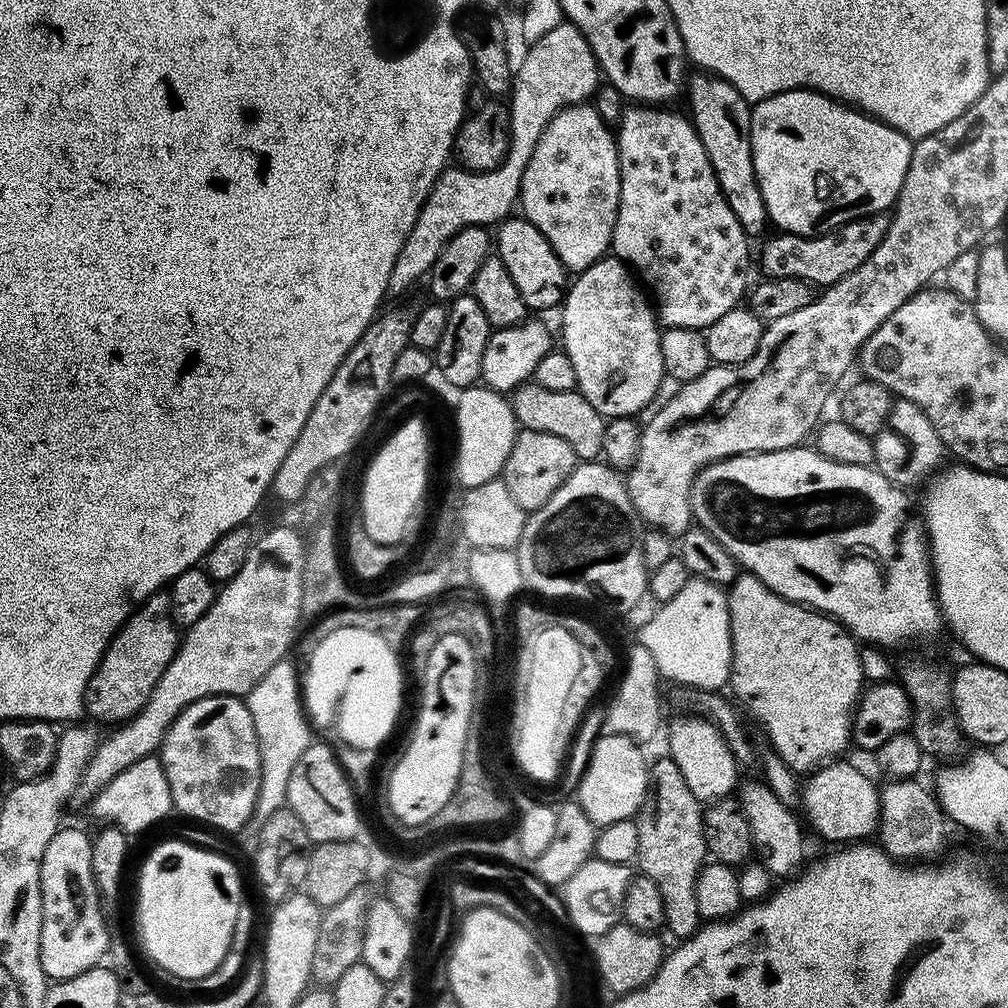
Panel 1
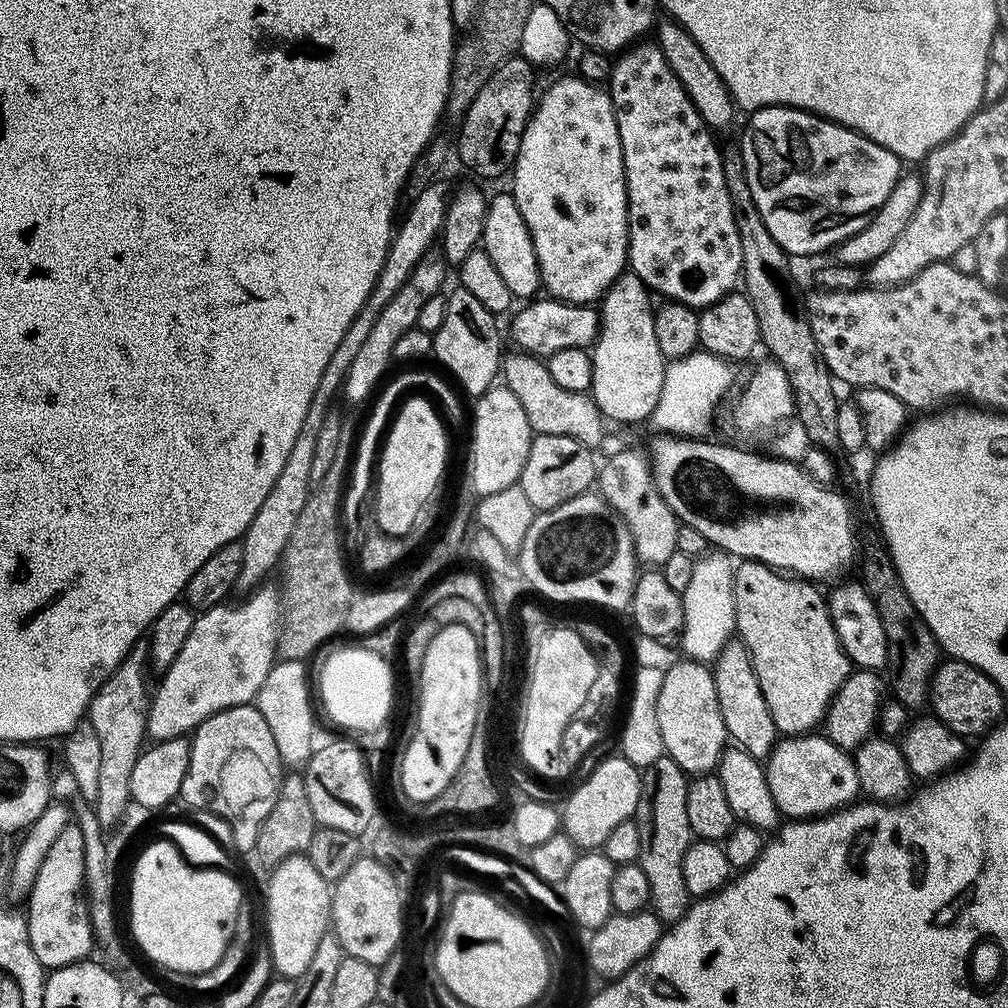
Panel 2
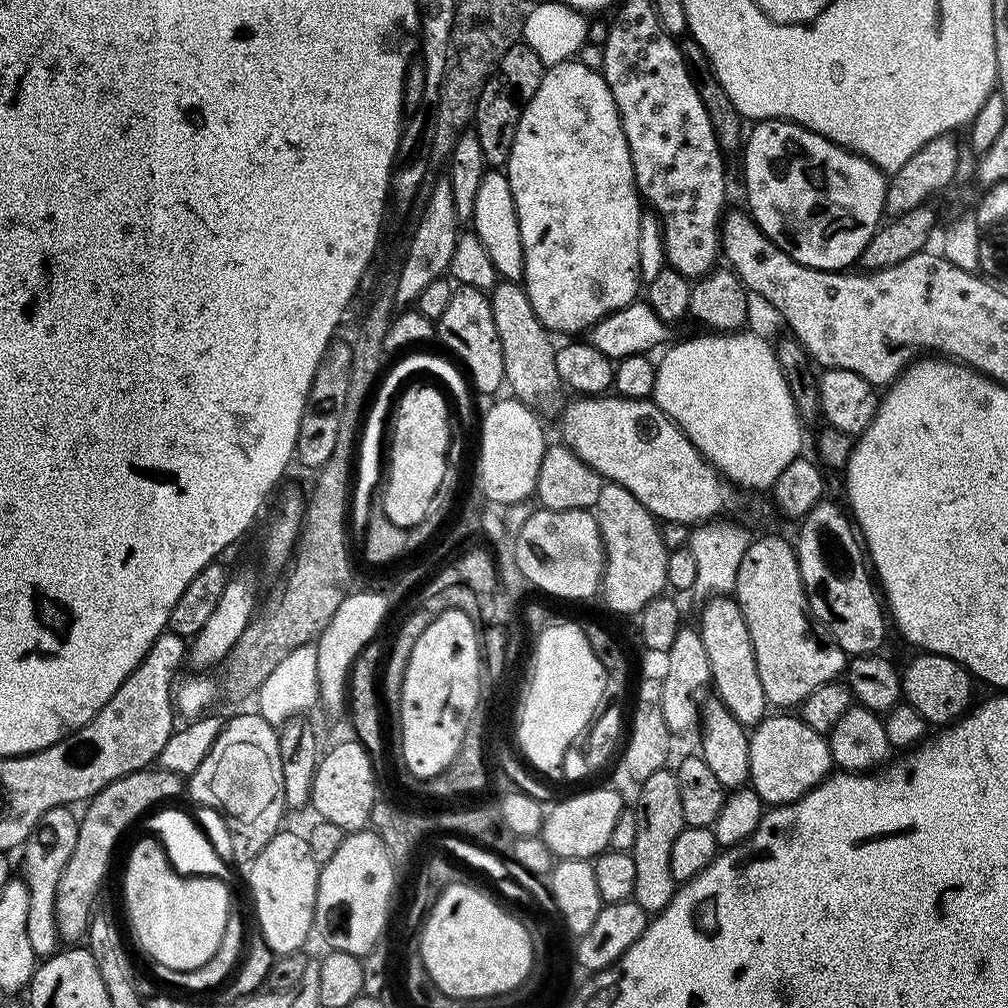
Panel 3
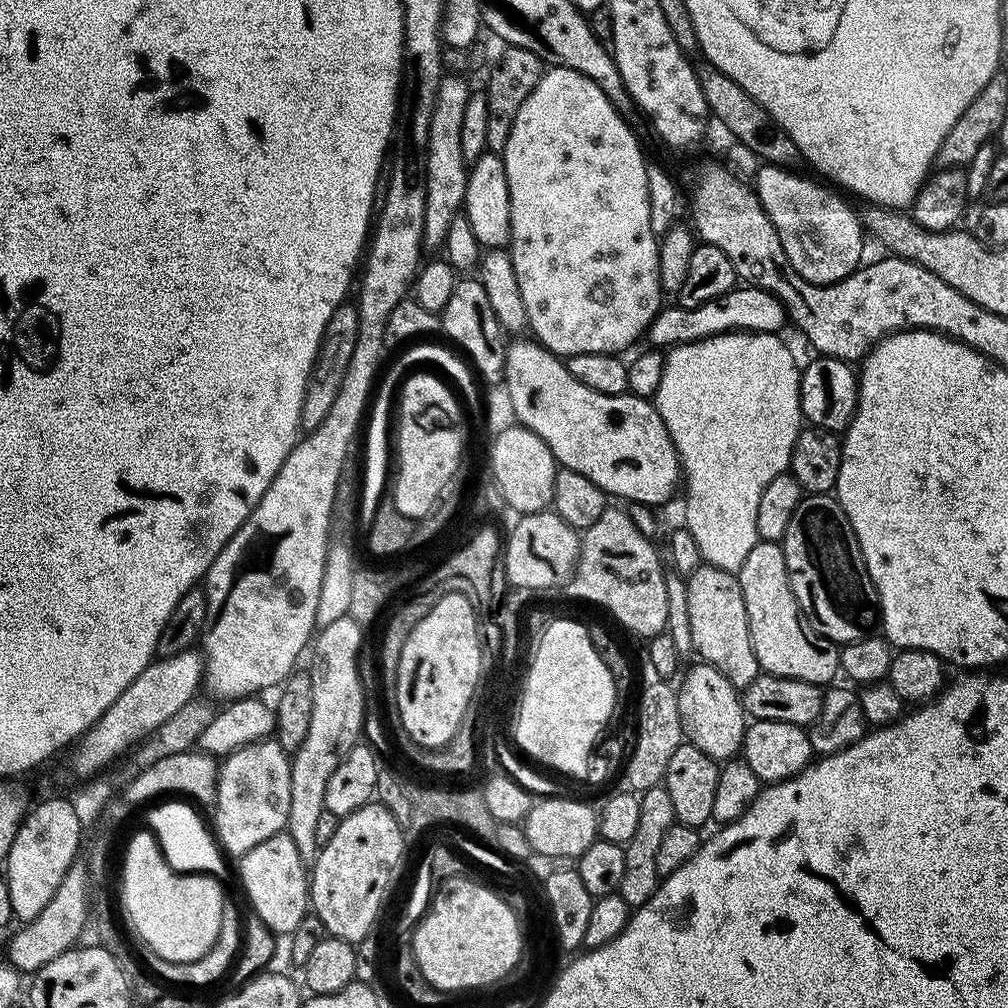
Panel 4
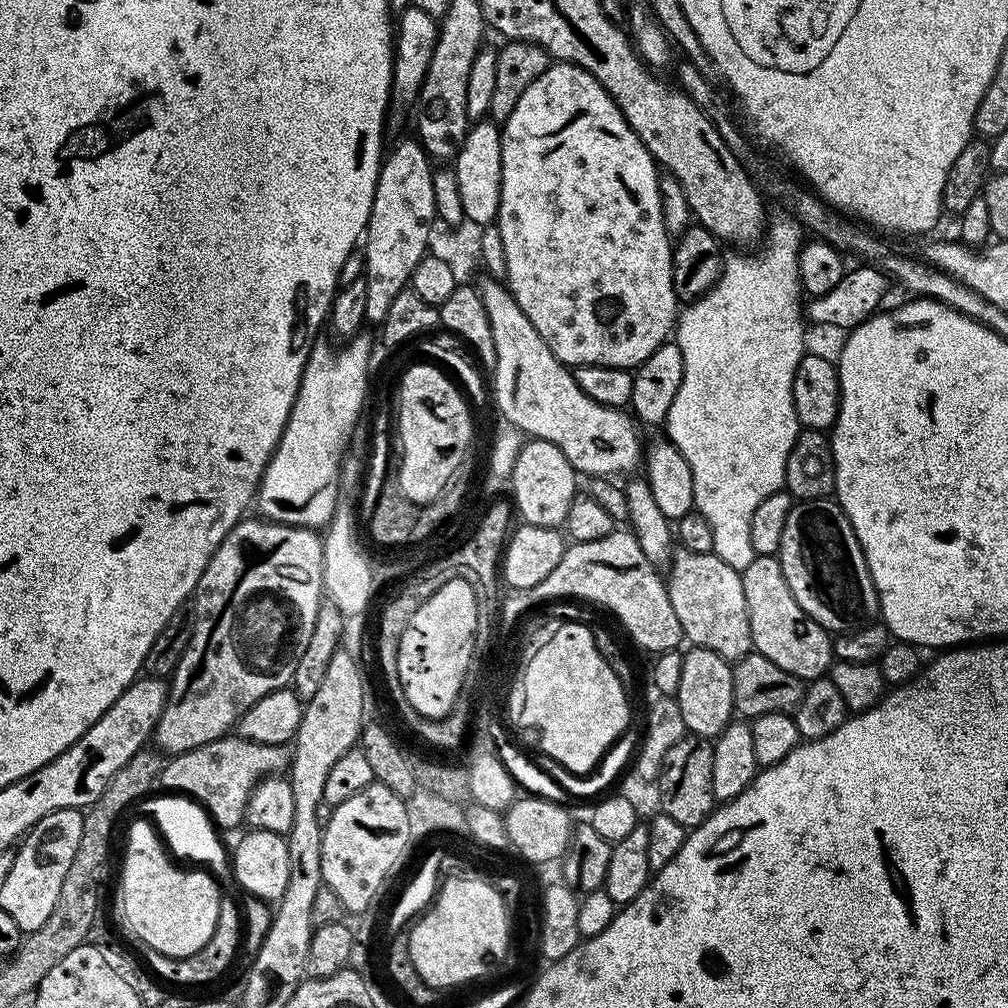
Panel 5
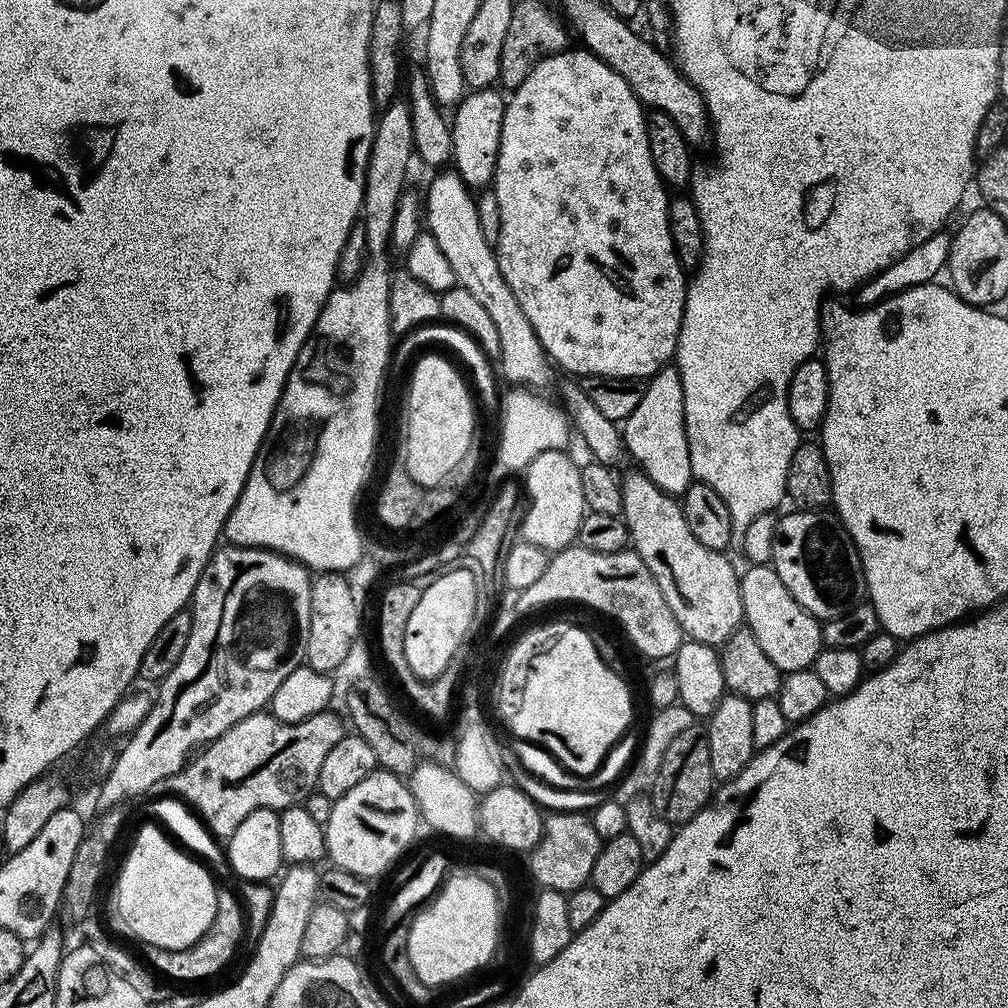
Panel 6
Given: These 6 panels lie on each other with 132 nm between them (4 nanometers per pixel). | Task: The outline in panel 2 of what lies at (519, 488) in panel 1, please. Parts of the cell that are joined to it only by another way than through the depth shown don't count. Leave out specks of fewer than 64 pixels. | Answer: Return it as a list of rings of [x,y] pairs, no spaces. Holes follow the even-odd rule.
[[[562,434],[533,435],[530,454],[526,454],[526,466],[522,466],[518,481],[530,506],[537,513],[549,512],[589,491],[598,480],[598,460],[592,456],[595,456],[593,449],[574,438]]]

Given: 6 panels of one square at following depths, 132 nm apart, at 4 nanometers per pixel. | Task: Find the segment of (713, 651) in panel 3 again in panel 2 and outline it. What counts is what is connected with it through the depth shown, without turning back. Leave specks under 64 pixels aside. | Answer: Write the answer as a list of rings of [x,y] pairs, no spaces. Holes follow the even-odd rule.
[[[739,638],[729,640],[728,645],[716,655],[710,669],[722,719],[735,747],[746,750],[755,760],[767,761],[777,742],[778,733],[774,718],[770,718],[770,706],[766,706],[766,698],[762,698],[762,686],[758,686],[758,674],[754,674],[754,666],[746,646]]]

